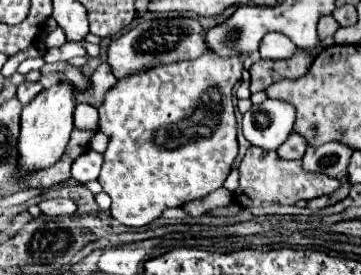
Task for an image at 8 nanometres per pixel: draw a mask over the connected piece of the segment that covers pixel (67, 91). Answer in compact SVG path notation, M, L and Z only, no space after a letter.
M56 84L42 90L32 104L26 104L20 116L20 136L18 136L18 174L26 176L44 168L50 168L60 160L66 150L70 132L74 130L74 88L70 84Z

